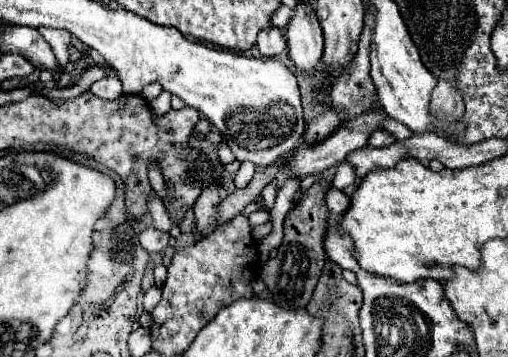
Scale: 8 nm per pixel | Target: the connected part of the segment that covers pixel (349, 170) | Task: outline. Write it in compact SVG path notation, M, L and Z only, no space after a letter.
M340 163L340 165L336 167L336 177L334 177L332 187L344 189L346 185L354 185L354 183L356 183L356 169L354 169L354 165L350 165L350 163Z

